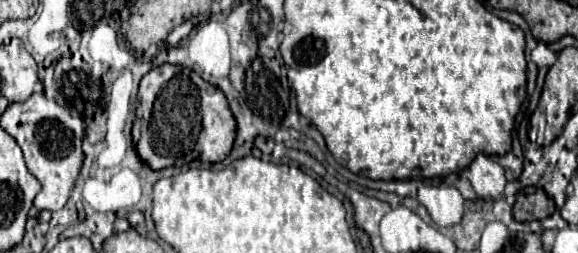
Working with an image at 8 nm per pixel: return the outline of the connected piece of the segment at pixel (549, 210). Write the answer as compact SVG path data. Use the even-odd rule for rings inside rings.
M524 187L516 195L514 219L516 221L542 221L554 213L554 201L538 187Z

